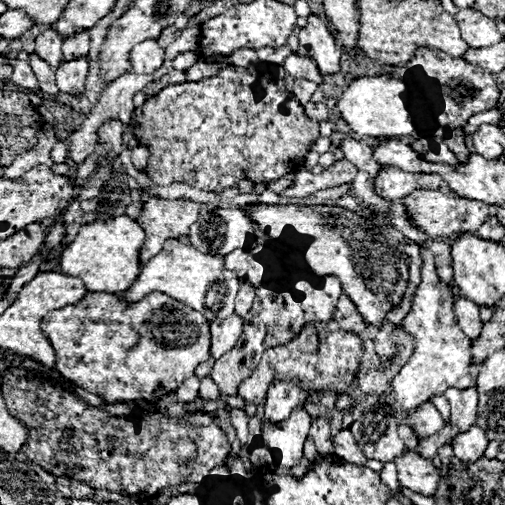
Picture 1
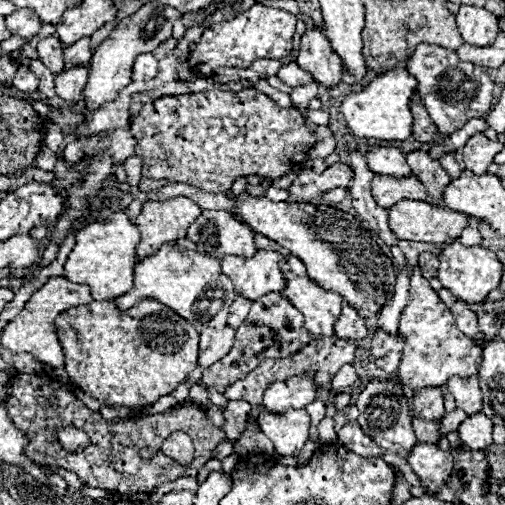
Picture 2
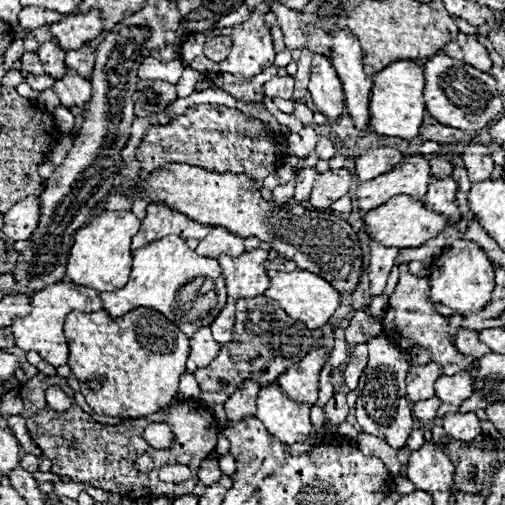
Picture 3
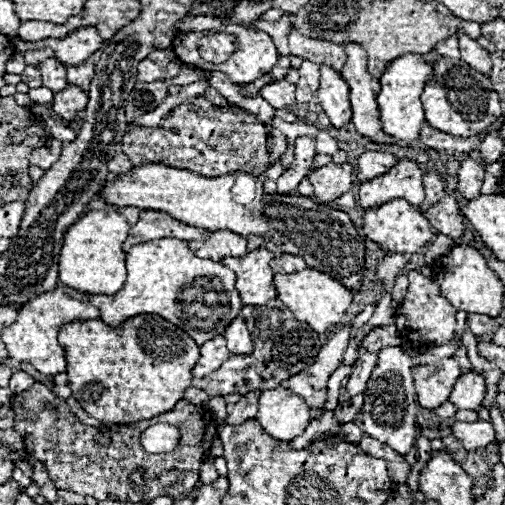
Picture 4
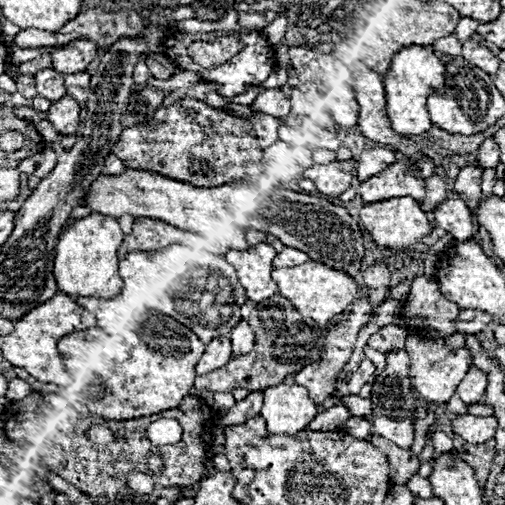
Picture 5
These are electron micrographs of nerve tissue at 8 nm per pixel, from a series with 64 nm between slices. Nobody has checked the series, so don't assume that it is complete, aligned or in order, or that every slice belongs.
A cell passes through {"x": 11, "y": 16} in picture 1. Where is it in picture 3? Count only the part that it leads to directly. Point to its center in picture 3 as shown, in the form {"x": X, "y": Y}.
{"x": 31, "y": 17}

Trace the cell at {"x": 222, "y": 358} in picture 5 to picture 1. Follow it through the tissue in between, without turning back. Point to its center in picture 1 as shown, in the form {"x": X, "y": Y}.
{"x": 224, "y": 335}

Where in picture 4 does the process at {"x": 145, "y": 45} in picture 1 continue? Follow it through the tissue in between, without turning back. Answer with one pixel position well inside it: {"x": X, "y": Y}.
{"x": 148, "y": 72}

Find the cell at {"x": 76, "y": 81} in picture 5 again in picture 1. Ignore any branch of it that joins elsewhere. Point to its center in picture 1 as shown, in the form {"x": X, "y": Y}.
{"x": 78, "y": 46}

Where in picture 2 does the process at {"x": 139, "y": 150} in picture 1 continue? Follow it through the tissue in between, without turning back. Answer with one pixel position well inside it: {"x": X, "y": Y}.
{"x": 134, "y": 165}

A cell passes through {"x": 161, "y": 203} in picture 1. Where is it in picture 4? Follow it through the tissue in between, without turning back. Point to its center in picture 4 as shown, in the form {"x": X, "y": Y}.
{"x": 153, "y": 225}

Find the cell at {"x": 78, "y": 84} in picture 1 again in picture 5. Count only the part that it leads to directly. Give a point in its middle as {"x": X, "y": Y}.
{"x": 65, "y": 114}

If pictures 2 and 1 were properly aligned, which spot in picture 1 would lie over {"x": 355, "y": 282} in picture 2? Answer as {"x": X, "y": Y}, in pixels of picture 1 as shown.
{"x": 357, "y": 275}

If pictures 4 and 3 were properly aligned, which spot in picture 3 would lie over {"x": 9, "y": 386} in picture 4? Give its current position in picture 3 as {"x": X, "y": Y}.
{"x": 15, "y": 378}

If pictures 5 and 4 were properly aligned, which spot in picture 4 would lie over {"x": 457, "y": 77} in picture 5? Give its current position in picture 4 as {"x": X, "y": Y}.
{"x": 453, "y": 82}

